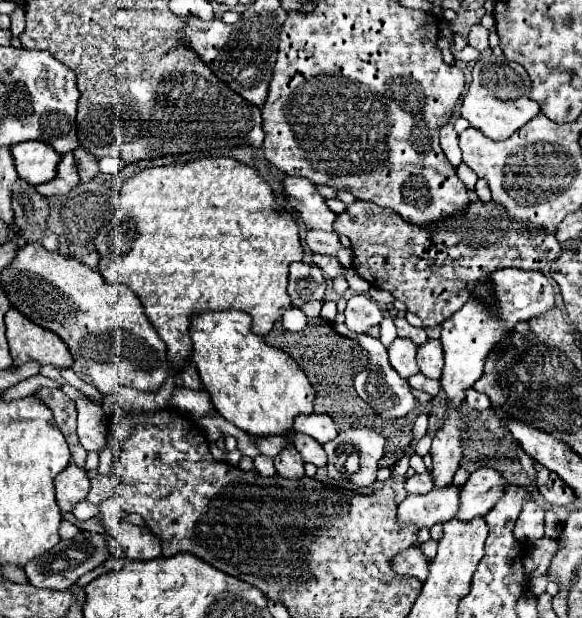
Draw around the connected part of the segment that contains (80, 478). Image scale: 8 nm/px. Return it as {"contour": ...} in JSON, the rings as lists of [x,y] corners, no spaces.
{"contour":[[[70,463],[62,473],[54,477],[54,489],[56,489],[56,501],[60,509],[72,511],[76,503],[86,499],[90,491],[90,481],[82,467]]]}

